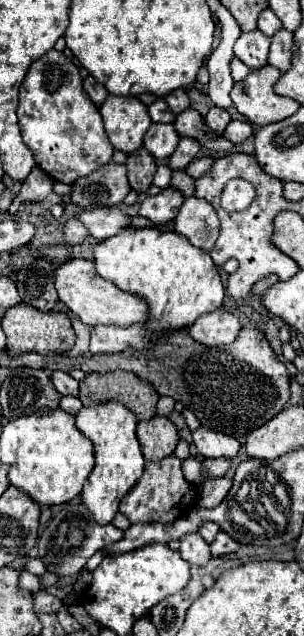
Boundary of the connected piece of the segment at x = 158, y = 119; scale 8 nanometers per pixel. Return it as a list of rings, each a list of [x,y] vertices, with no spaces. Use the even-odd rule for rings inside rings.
[[[156,99],[150,107],[148,107],[148,113],[152,117],[154,123],[174,123],[176,115],[168,109],[166,101],[164,99]]]

